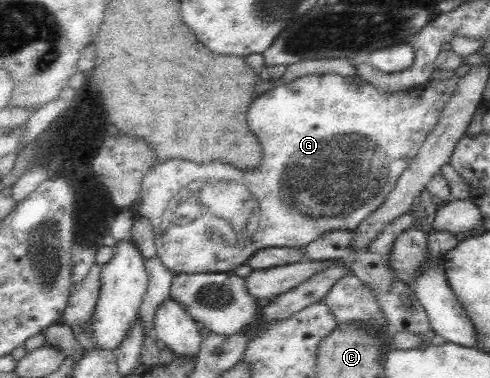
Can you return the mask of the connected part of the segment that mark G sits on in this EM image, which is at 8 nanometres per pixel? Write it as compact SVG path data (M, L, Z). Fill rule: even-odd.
M313 74L297 77L289 84L279 84L275 90L269 92L271 98L261 98L261 96L255 98L253 106L249 108L247 114L249 126L261 138L263 152L265 152L265 160L263 160L259 170L253 170L253 172L245 170L243 172L243 170L235 170L234 166L228 164L223 166L219 162L213 162L209 166L195 166L193 162L185 162L185 160L169 160L165 164L155 164L147 170L147 174L143 178L142 203L137 215L143 215L149 219L149 222L153 223L157 254L161 257L161 262L174 274L197 274L198 272L217 274L217 272L233 271L240 264L245 264L253 251L267 247L303 249L306 244L319 238L324 232L338 228L356 229L358 224L385 200L389 191L395 186L395 182L399 180L401 173L419 154L419 150L425 144L427 136L439 124L439 118L441 118L445 106L449 104L449 100L455 94L460 80L461 77L456 74L448 79L433 79L431 77L419 86L414 86L409 90L400 90L395 94L378 91L372 84L365 82L357 75L343 77L336 74Z

